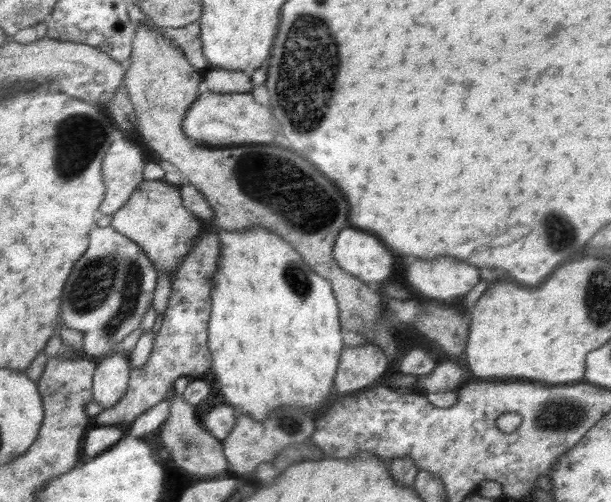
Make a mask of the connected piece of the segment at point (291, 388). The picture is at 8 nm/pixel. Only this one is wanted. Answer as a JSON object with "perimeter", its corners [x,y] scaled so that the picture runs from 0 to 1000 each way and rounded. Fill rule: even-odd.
{"perimeter":[[[404,454],[393,460],[358,458],[357,474],[362,482],[362,514],[355,524],[355,538],[347,550],[349,582],[344,598],[347,612],[340,637],[340,695],[349,709],[345,733],[360,767],[362,781],[368,789],[368,805],[381,807],[391,825],[412,829],[417,837],[432,839],[453,811],[460,807],[489,809],[502,817],[512,833],[522,817],[535,805],[540,809],[550,791],[547,773],[547,753],[558,717],[558,699],[566,691],[561,683],[563,657],[556,645],[555,612],[552,596],[545,588],[540,562],[522,550],[509,532],[494,518],[493,510],[453,466],[440,462],[430,454]]]}

